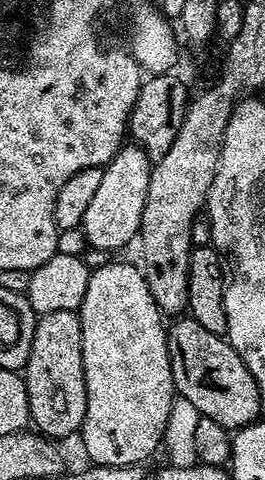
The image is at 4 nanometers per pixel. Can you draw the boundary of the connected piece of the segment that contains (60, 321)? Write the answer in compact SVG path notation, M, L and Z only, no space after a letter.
M78 312L47 313L35 325L35 341L23 368L32 426L53 441L76 436L87 413L87 381L83 373L83 333Z

